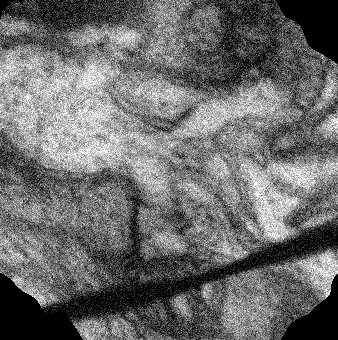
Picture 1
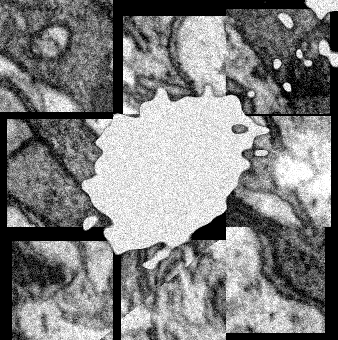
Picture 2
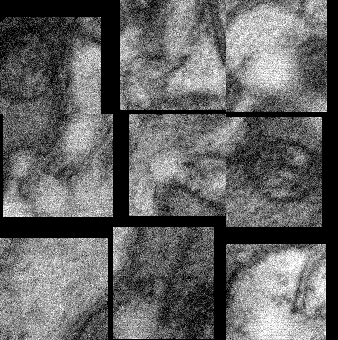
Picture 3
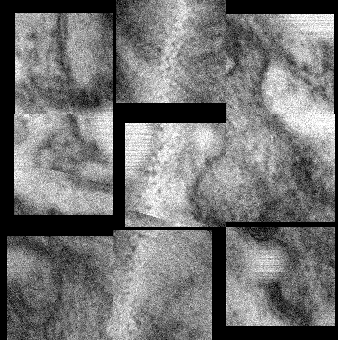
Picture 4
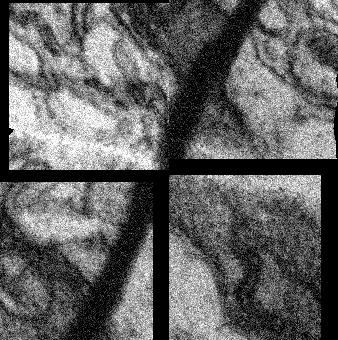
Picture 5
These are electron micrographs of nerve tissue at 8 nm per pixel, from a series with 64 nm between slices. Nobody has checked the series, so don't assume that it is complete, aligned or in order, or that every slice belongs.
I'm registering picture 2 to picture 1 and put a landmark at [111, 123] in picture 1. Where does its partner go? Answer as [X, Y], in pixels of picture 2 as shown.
[303, 121]

